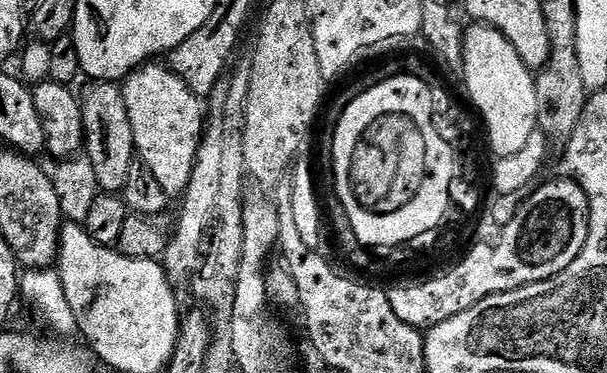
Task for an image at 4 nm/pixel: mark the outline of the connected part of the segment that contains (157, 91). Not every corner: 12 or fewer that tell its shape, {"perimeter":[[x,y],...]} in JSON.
{"perimeter":[[162,62],[122,80],[138,162],[181,197],[205,103]]}

